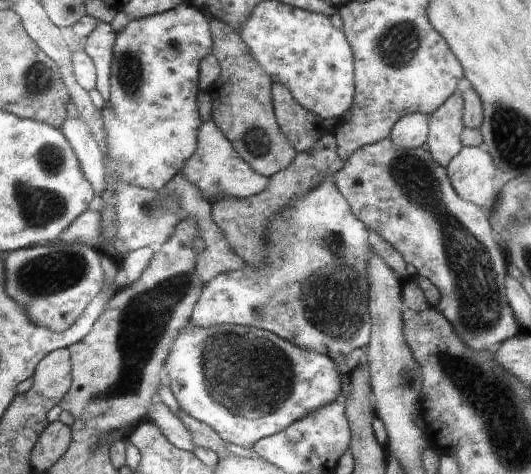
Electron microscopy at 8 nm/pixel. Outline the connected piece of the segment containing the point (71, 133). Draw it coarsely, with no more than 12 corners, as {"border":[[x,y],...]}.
{"border":[[66,116],[61,129],[101,196],[105,158],[88,122]]}

